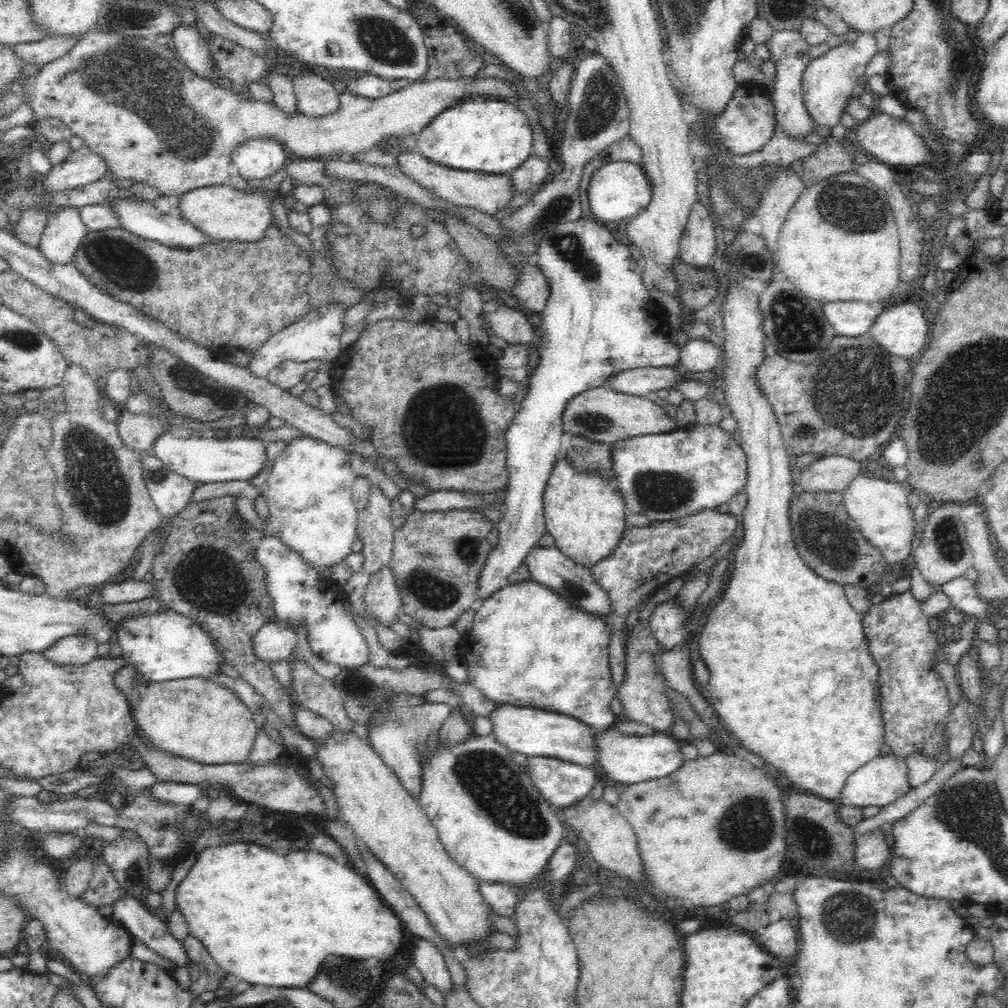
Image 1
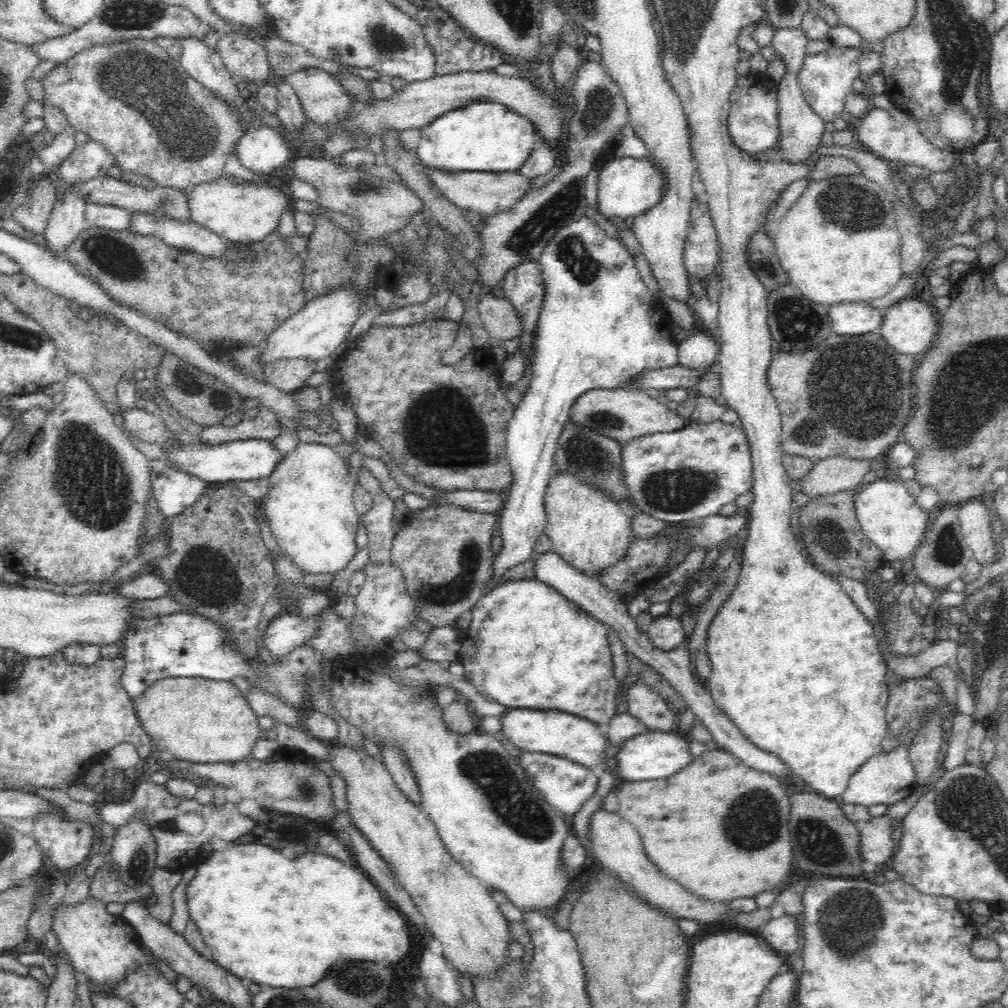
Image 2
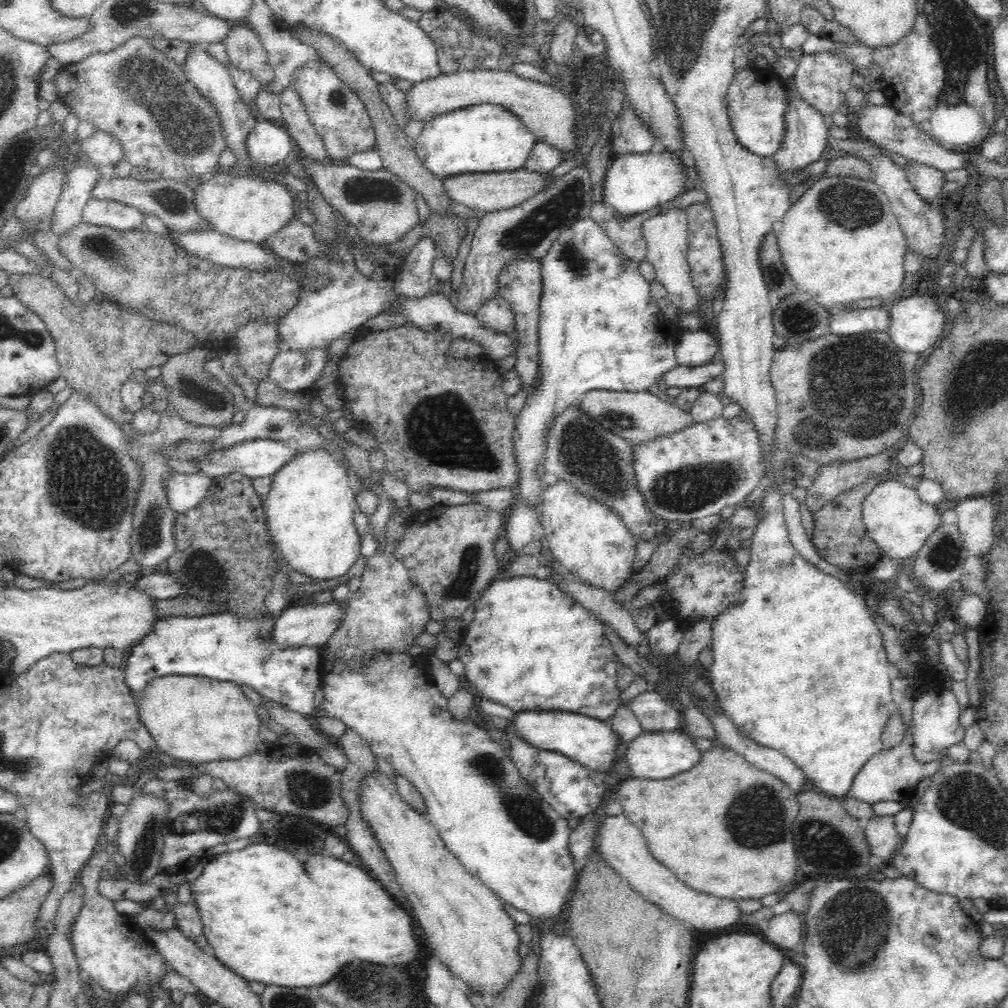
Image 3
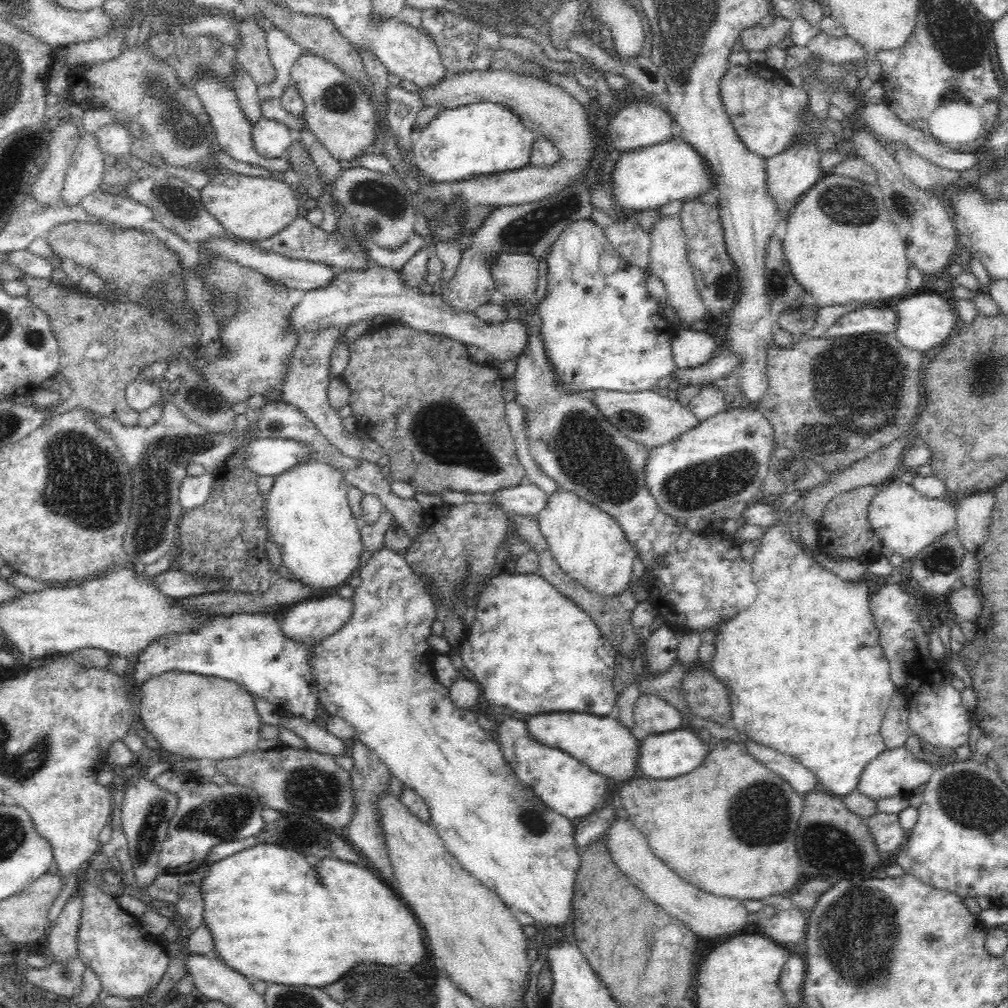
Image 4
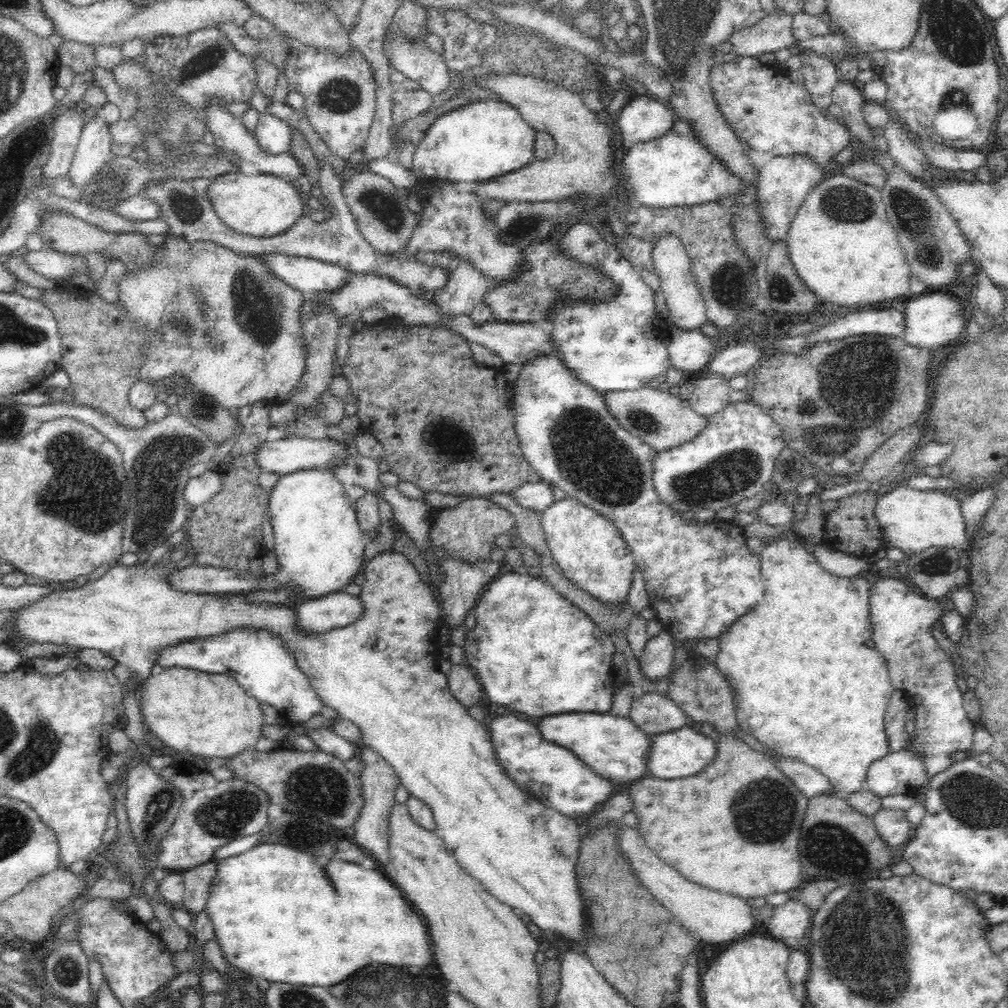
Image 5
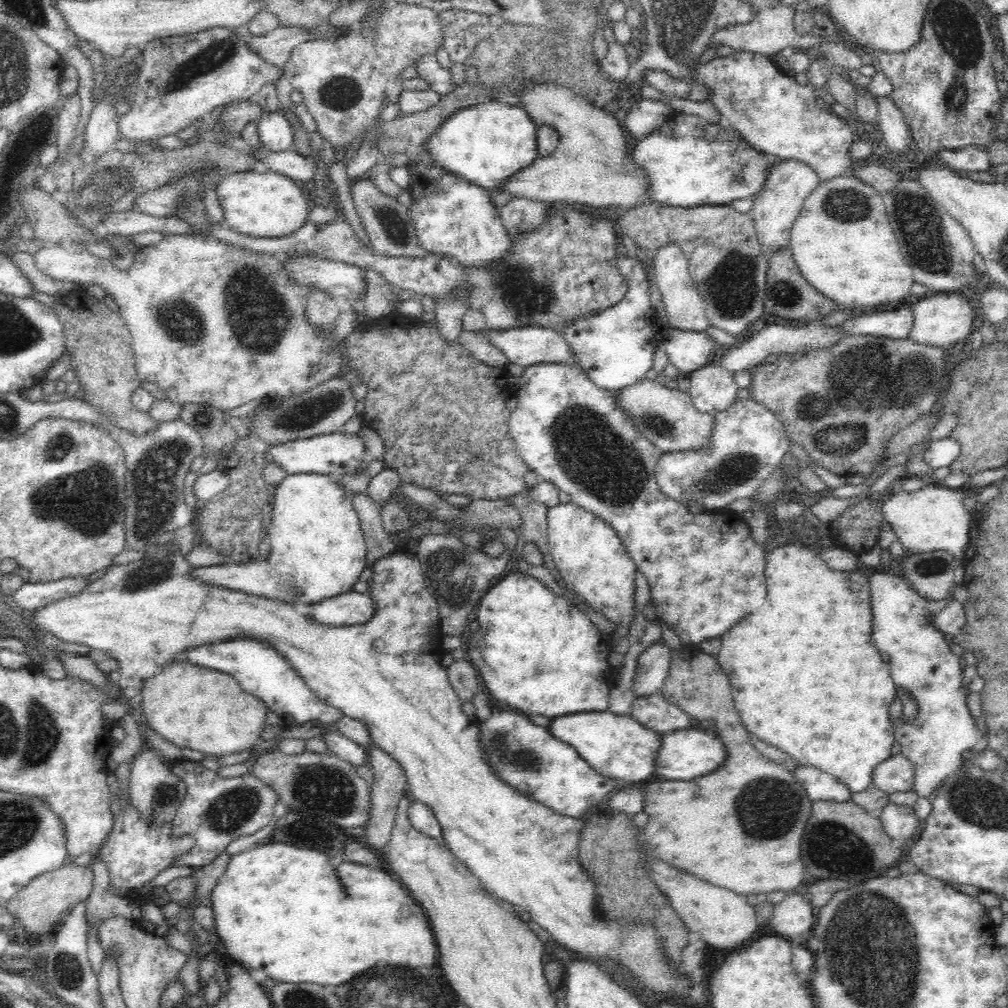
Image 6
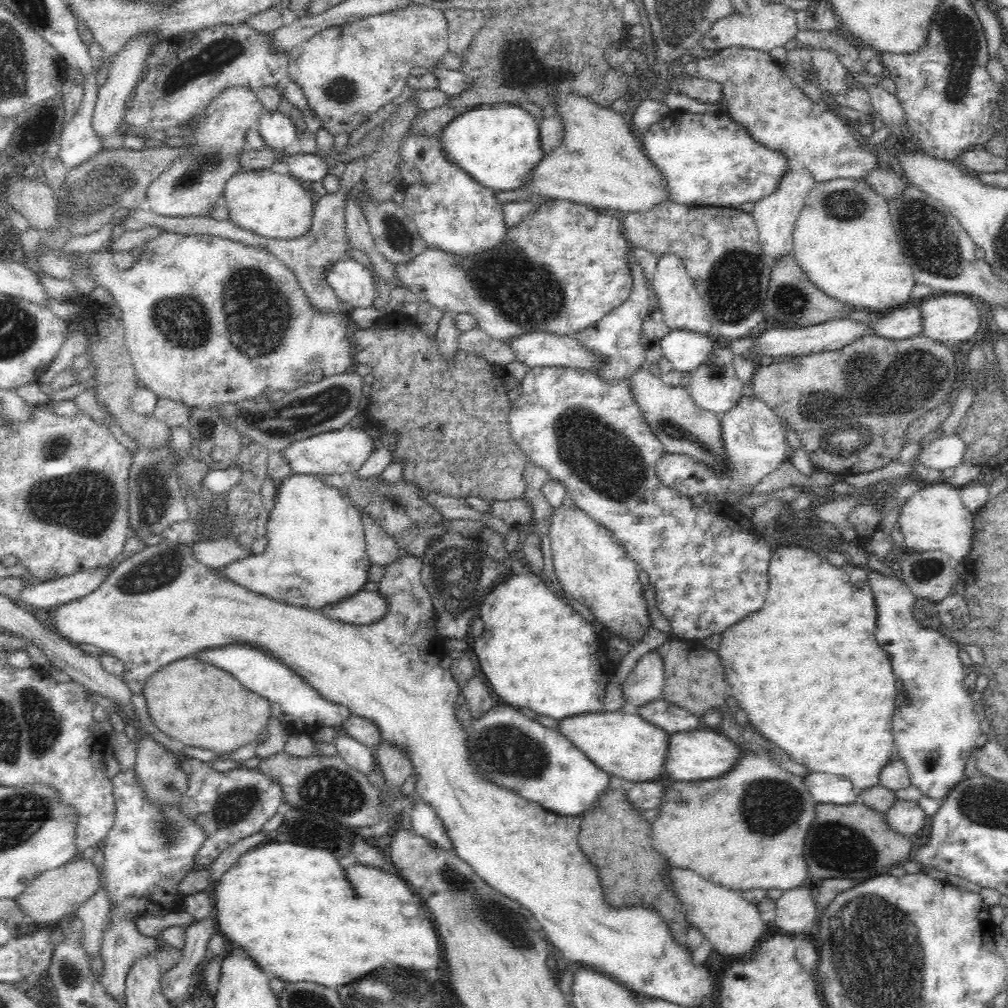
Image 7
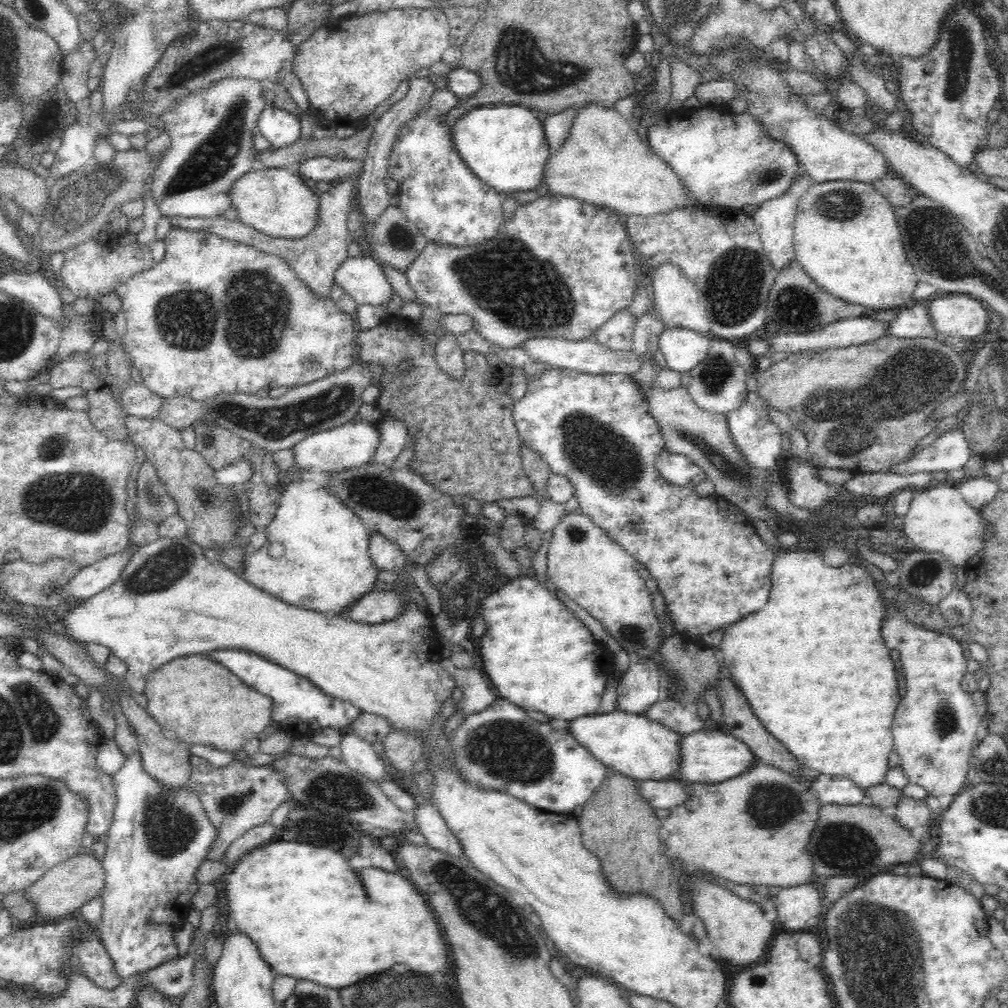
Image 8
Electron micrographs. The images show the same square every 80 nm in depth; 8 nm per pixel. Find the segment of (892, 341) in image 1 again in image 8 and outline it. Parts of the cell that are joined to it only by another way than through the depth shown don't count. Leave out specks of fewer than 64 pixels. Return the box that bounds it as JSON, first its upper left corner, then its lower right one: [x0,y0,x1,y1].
[924,293,987,339]

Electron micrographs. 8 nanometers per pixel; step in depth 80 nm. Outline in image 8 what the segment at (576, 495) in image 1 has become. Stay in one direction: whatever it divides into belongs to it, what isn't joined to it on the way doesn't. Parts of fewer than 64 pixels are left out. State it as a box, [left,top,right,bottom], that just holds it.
[547,510,662,661]

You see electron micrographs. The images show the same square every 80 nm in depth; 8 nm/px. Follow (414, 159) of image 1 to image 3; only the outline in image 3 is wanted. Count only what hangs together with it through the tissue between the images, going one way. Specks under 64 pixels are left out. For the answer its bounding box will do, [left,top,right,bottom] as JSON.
[440,168,550,213]

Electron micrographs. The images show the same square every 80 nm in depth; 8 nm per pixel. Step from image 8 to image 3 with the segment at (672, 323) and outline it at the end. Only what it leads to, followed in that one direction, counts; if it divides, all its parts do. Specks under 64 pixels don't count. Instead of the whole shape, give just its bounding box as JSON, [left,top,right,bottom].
[642,203,700,315]

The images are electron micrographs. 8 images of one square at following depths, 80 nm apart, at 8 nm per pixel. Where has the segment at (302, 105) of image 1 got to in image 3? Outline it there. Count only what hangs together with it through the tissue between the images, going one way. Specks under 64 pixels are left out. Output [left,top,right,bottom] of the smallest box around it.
[289,61,376,160]

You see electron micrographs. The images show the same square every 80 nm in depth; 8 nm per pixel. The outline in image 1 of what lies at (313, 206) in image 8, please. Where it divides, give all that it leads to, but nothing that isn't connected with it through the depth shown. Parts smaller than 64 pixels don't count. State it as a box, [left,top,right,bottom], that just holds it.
[173,184,273,242]

